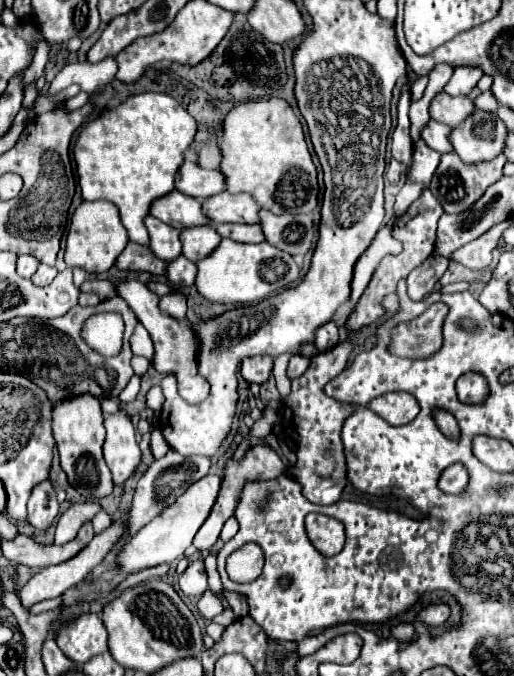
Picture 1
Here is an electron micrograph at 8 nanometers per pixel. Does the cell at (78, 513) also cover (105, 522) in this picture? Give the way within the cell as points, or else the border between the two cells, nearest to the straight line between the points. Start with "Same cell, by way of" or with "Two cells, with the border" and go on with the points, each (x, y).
Two cells, with the border (91, 521), (102, 510)

